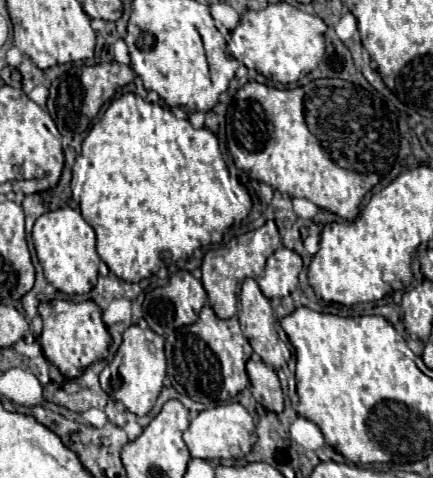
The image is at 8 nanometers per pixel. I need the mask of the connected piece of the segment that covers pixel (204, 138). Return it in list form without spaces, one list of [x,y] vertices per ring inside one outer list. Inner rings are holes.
[[[122,94],[120,98],[116,98],[108,106],[108,110],[104,112],[104,116],[92,126],[90,134],[82,142],[81,153],[76,158],[73,166],[71,198],[79,204],[84,220],[96,232],[96,250],[98,250],[98,256],[108,264],[110,272],[114,272],[120,280],[126,280],[126,282],[140,282],[142,278],[148,278],[150,274],[156,274],[162,266],[174,264],[180,258],[190,256],[196,248],[220,242],[222,236],[224,236],[224,230],[230,228],[233,223],[246,218],[252,208],[252,200],[247,188],[237,177],[230,174],[226,161],[222,158],[218,138],[208,128],[198,128],[196,130],[188,120],[178,120],[170,110],[166,110],[160,104],[146,102],[138,94]]]

